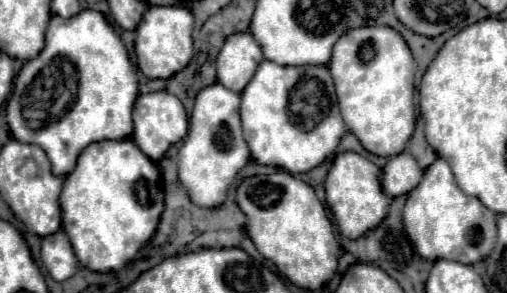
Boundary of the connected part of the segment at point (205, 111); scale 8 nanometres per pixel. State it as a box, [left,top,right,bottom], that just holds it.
[179,82,251,208]

